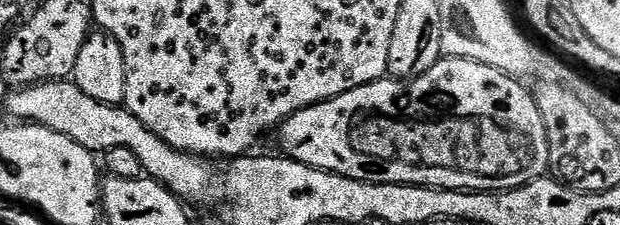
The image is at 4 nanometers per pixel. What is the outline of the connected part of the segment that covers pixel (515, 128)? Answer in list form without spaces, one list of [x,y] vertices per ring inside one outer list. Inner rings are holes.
[[[443,55],[441,59],[435,63],[431,69],[424,71],[424,75],[413,78],[409,81],[406,79],[383,79],[381,81],[373,81],[368,83],[364,87],[356,87],[352,91],[344,91],[344,95],[336,95],[332,99],[327,101],[321,101],[316,103],[312,107],[307,109],[301,109],[296,111],[296,115],[292,115],[288,120],[283,121],[281,125],[278,126],[276,130],[276,136],[278,136],[278,141],[282,144],[281,152],[293,159],[293,161],[299,161],[304,163],[308,167],[316,167],[317,169],[323,169],[329,173],[339,173],[344,175],[348,179],[360,179],[361,181],[367,181],[368,183],[380,183],[381,185],[427,185],[428,187],[436,187],[437,189],[469,189],[471,191],[497,191],[499,189],[515,189],[521,185],[527,185],[529,181],[534,181],[538,177],[547,176],[548,170],[550,169],[550,133],[544,127],[544,119],[540,115],[538,110],[538,104],[534,101],[533,92],[528,88],[525,89],[523,82],[521,80],[515,79],[508,73],[501,73],[496,71],[496,67],[491,65],[485,65],[479,61],[473,61],[467,57],[460,57],[457,55]]]

